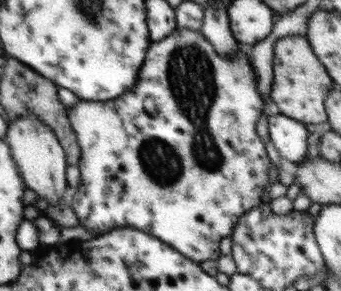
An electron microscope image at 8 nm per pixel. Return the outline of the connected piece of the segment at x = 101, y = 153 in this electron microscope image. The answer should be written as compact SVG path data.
M175 29L165 40L152 42L146 52L147 58L143 61L139 71L139 78L131 92L125 92L121 98L115 100L86 101L79 99L74 105L66 107L69 124L75 131L81 156L79 159L80 182L72 192L70 200L79 219L79 226L95 231L95 237L108 233L114 229L132 227L161 240L171 246L187 259L201 263L205 260L217 261L220 254L220 243L223 238L230 237L242 214L263 204L261 197L264 189L269 186L268 170L270 159L265 151L265 143L257 135L257 122L263 113L263 99L257 92L257 74L249 62L249 52L253 46L241 44L241 48L231 60L217 54L215 47L209 43L200 30Z

